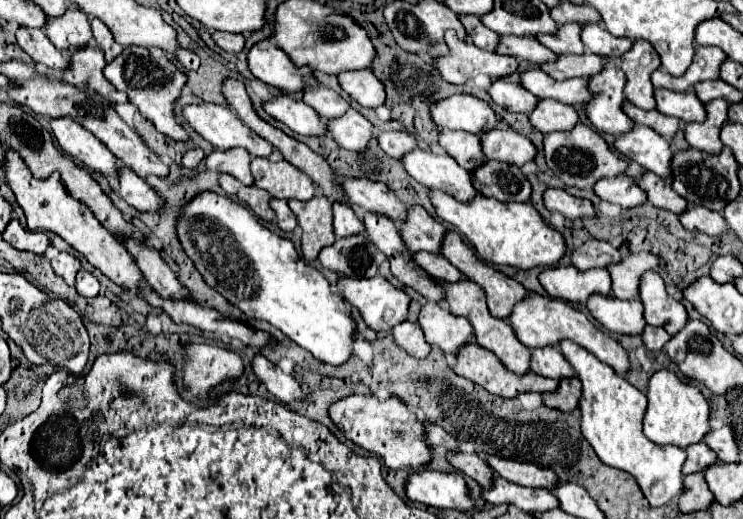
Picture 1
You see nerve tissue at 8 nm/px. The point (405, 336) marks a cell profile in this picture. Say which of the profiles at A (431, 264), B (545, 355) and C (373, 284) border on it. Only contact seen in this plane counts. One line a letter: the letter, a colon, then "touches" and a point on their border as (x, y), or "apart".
A: apart
B: apart
C: touches (397, 325)

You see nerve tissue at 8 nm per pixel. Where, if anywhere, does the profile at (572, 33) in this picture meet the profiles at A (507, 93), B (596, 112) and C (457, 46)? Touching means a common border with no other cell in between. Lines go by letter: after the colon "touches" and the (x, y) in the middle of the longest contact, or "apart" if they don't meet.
A: apart
B: apart
C: apart

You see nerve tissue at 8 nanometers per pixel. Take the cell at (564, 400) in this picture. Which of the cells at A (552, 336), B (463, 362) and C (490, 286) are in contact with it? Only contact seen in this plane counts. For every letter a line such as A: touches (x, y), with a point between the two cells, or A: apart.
A: apart
B: touches (553, 391)
C: apart

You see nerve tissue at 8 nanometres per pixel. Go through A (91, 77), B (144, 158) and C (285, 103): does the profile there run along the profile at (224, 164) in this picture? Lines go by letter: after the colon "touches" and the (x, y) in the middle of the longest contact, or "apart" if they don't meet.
A: apart
B: apart
C: apart

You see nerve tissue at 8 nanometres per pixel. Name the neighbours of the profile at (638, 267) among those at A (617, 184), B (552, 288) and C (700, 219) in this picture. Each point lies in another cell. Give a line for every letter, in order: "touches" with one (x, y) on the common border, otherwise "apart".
A: apart
B: touches (610, 278)
C: apart

